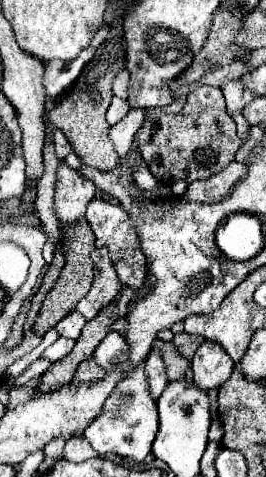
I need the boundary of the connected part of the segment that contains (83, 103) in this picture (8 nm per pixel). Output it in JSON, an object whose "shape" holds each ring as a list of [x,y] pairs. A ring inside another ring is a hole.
{"shape":[[[115,17],[111,25],[111,35],[107,37],[107,41],[99,45],[99,49],[95,51],[95,59],[83,67],[79,79],[73,83],[73,89],[67,93],[67,97],[53,111],[49,111],[49,121],[65,133],[81,163],[105,173],[117,169],[119,163],[117,151],[113,149],[113,143],[109,139],[109,125],[105,121],[105,113],[113,97],[111,93],[113,79],[117,77],[119,71],[125,69],[125,49],[127,47],[123,37],[123,19]]]}

